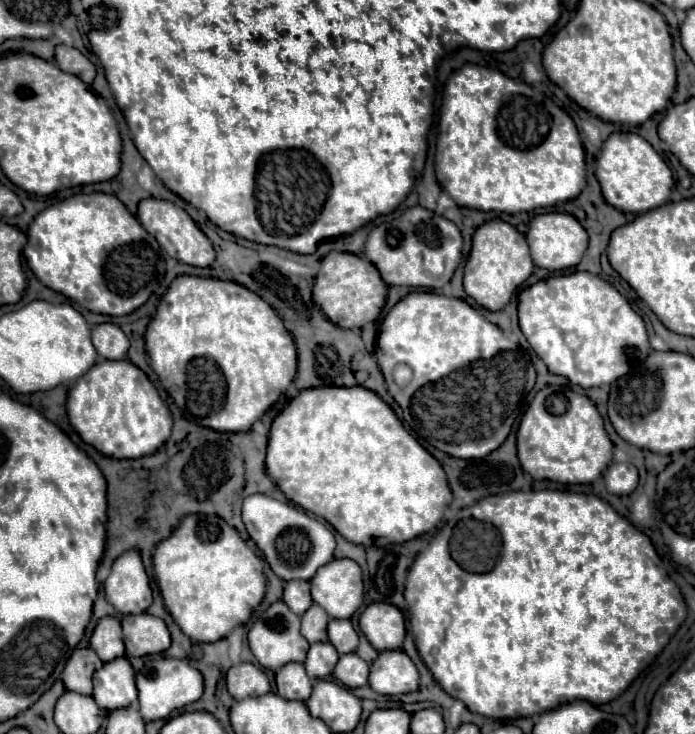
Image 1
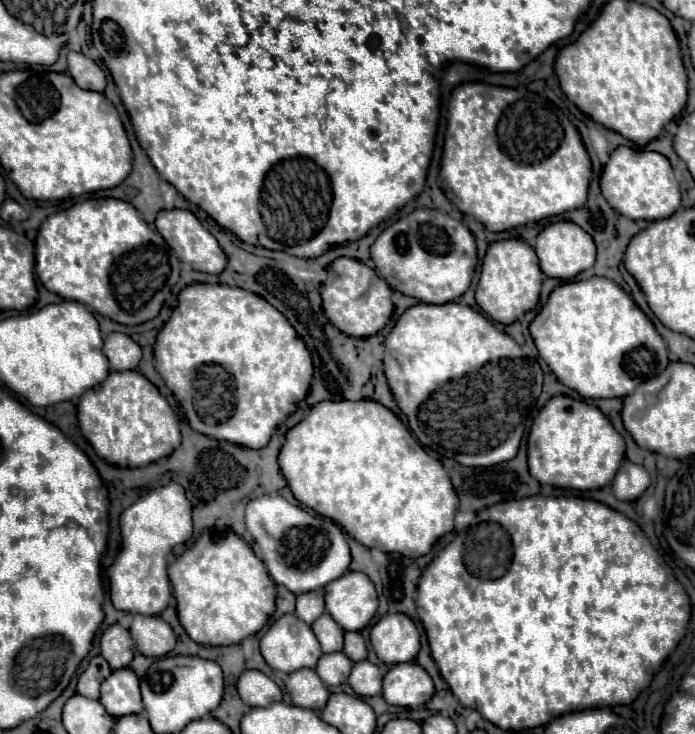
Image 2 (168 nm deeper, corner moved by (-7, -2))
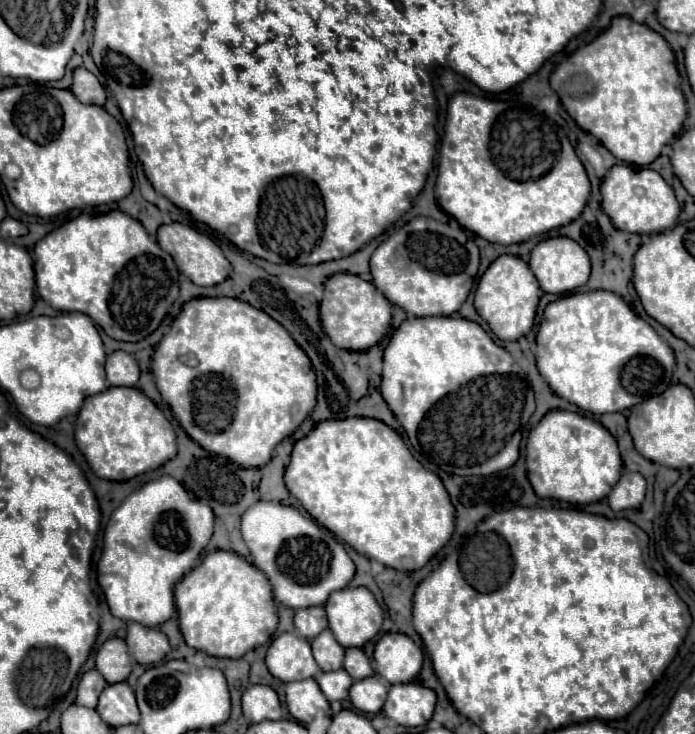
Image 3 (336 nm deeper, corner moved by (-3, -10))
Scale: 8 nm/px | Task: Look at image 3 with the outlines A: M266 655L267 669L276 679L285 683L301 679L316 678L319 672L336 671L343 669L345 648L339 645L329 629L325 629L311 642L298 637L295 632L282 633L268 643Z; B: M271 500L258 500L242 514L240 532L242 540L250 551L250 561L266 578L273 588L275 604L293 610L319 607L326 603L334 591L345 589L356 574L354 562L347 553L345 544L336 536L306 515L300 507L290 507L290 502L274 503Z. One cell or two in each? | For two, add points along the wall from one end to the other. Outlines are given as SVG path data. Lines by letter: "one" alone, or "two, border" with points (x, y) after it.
A: two, border (310, 642), (312, 656), (321, 671)
B: one

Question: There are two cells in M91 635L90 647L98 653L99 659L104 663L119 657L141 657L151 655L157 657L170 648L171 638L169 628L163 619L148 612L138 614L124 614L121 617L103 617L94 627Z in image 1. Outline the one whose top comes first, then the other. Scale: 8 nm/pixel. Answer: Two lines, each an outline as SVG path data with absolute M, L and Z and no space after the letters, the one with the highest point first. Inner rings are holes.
M143 612L121 615L121 623L128 657L157 657L170 648L169 628L163 619Z
M103 617L94 627L90 647L104 663L126 656L121 617Z

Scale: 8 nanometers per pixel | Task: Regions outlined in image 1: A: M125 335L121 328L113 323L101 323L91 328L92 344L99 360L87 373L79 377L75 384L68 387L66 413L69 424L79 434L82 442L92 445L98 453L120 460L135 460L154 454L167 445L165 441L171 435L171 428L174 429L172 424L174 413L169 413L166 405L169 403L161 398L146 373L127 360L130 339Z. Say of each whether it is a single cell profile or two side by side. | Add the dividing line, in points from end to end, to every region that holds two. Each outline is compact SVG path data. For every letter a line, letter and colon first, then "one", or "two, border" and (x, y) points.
A: two, border (99, 359), (113, 360), (126, 359)

